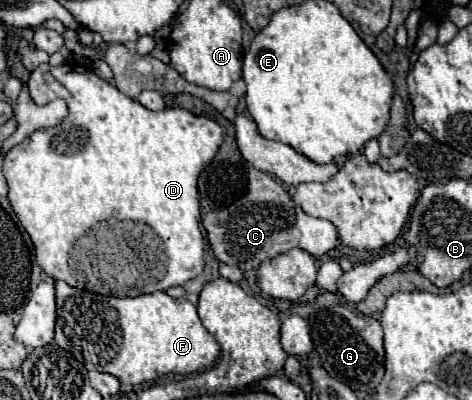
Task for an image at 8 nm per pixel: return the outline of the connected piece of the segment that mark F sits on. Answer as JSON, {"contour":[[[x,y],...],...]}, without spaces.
{"contour":[[[56,280],[56,304],[58,304],[58,320],[56,320],[54,342],[60,348],[66,348],[76,360],[82,360],[82,364],[86,364],[86,370],[108,372],[126,384],[142,384],[162,374],[202,372],[210,368],[220,356],[220,344],[202,326],[196,306],[184,298],[180,300],[170,298],[166,292],[142,294],[136,298],[114,298],[78,290],[62,280]]]}

